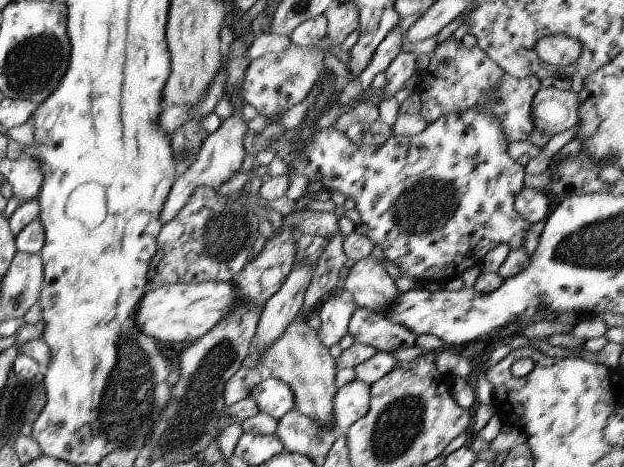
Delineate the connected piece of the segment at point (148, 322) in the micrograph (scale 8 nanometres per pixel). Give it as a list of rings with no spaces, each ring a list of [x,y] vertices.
[[[174,283],[144,291],[135,308],[135,327],[143,335],[166,345],[192,342],[206,334],[223,315],[234,308],[236,294],[230,283]]]

